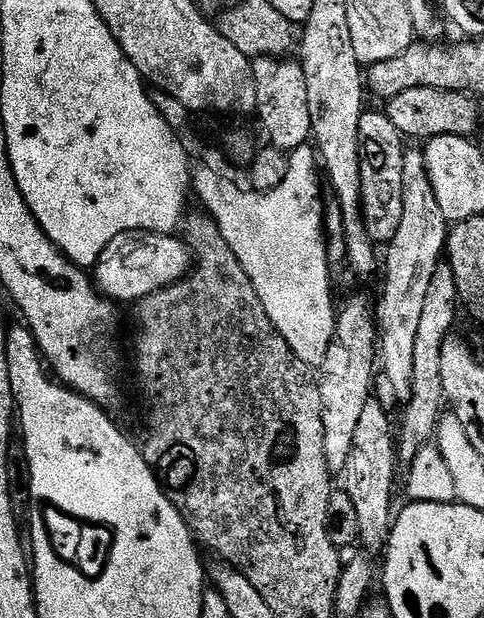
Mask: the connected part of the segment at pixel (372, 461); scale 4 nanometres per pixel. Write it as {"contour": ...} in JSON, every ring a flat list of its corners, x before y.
{"contour":[[369,400,366,408,362,408,362,416,358,420,358,428,354,432,354,444,350,448,350,460,342,472,343,489,348,492,358,512,359,545,364,545,368,552,376,552,379,548,387,547,388,538,392,535,394,509,392,510,392,489,396,486,396,466,398,467,398,442,394,437,394,422,388,419,389,411,376,400]]}

